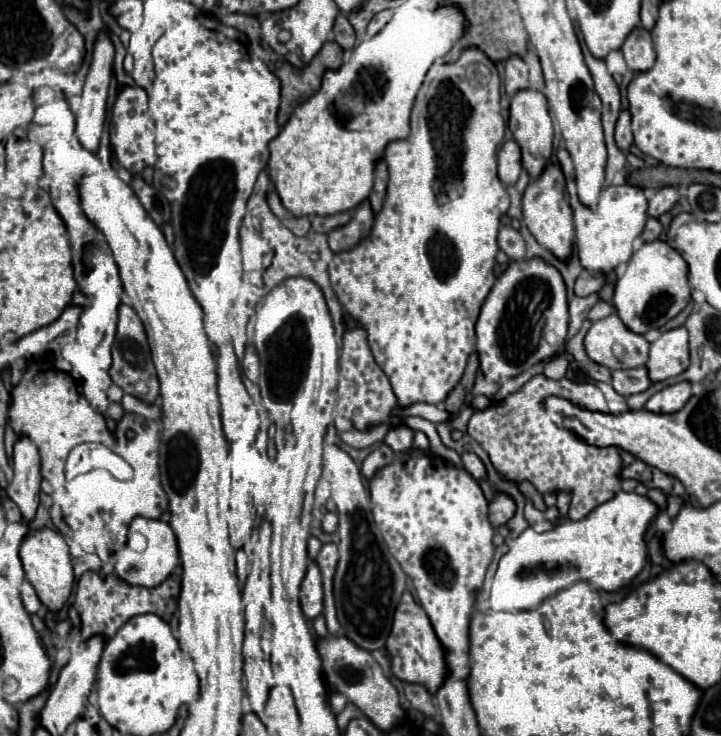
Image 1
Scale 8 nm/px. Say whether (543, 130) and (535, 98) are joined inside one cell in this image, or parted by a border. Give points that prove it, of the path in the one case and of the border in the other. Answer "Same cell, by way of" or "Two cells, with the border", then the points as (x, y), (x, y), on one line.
Same cell, by way of (539, 114)

